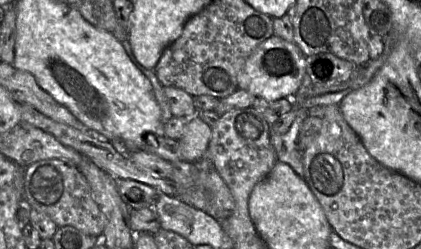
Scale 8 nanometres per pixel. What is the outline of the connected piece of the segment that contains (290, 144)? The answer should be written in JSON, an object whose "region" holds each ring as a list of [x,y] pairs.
{"region":[[[299,109],[299,114],[293,121],[289,130],[282,135],[270,135],[278,162],[288,164],[294,172],[303,178],[303,152],[298,149],[297,140],[300,127],[307,116],[307,110]]]}

